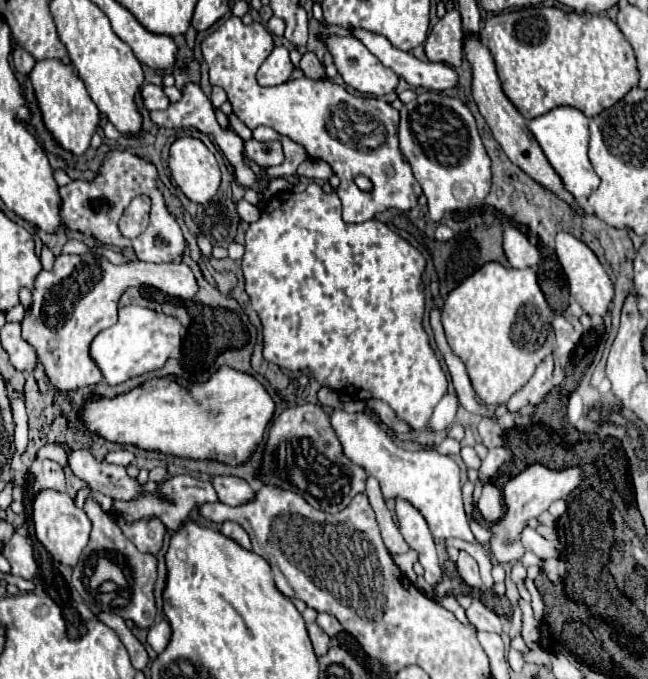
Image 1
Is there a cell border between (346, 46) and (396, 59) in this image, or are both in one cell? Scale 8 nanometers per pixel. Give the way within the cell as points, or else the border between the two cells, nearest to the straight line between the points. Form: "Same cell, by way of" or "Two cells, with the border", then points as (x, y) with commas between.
Two cells, with the border (350, 35), (360, 40), (384, 66), (392, 68), (400, 78)

